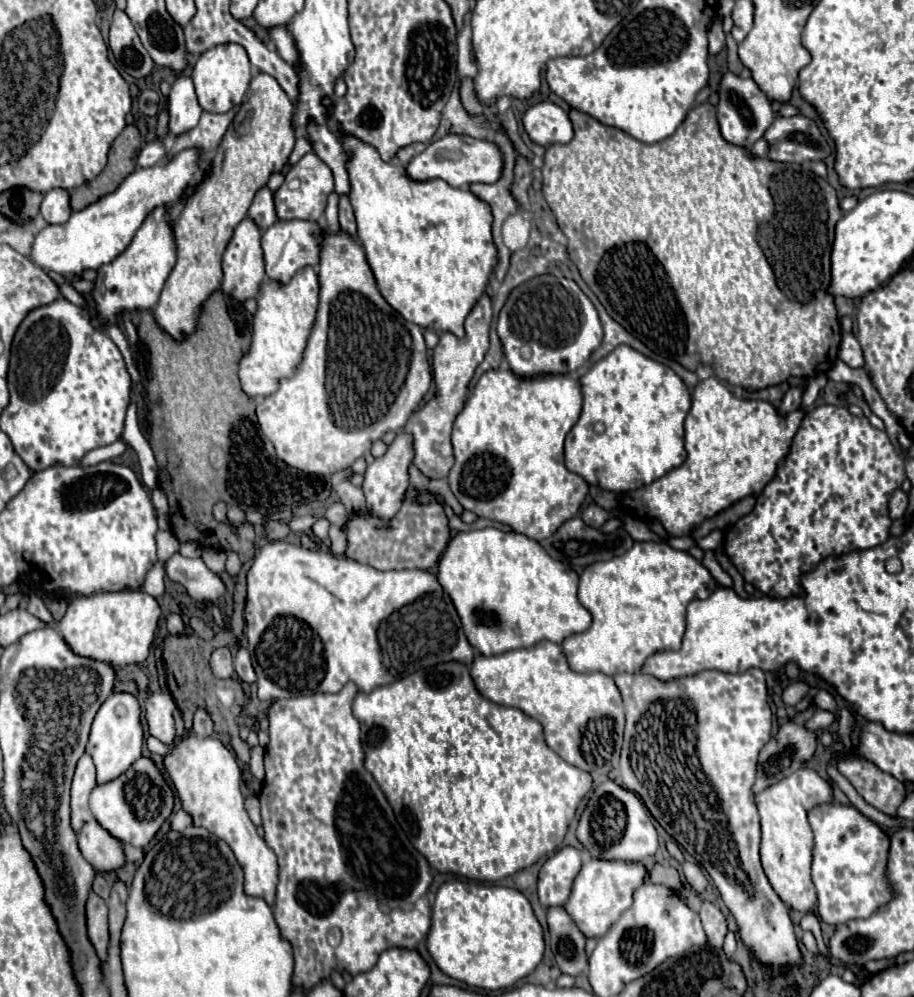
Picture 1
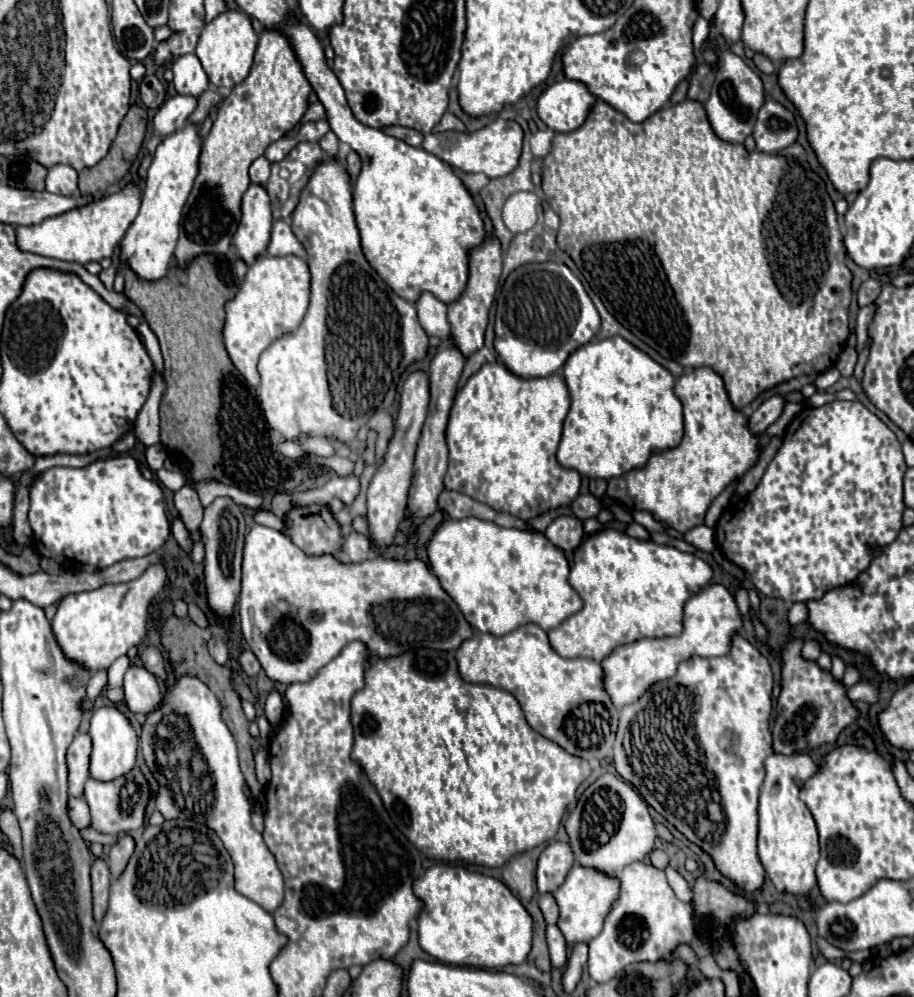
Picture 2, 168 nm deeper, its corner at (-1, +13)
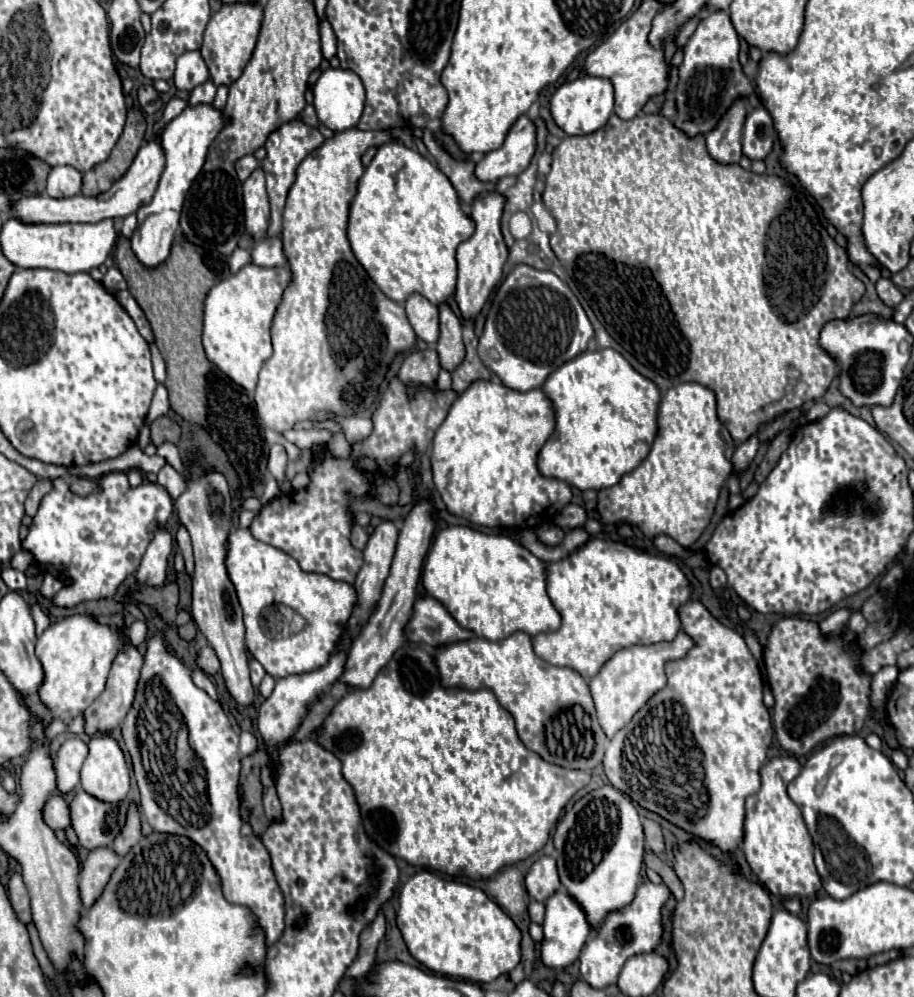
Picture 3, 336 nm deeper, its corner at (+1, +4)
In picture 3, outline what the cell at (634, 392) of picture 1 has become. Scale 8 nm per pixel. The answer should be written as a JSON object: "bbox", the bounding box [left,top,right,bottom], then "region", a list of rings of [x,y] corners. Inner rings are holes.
{"bbox":[538,350,660,490],"region":[[[616,350],[582,352],[570,362],[554,370],[542,384],[542,392],[554,408],[554,434],[538,452],[538,472],[546,478],[558,478],[578,490],[600,490],[614,486],[620,476],[634,470],[650,452],[658,432],[656,416],[660,406],[660,392],[656,384],[638,374]]]}

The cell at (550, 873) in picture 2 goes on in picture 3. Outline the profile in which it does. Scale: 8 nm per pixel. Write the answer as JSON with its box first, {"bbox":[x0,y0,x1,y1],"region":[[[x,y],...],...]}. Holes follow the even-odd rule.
{"bbox":[526,856,560,902],"region":[[[550,856],[538,858],[526,874],[526,890],[528,890],[530,898],[544,902],[558,888],[560,888],[560,878],[556,872],[556,862]]]}

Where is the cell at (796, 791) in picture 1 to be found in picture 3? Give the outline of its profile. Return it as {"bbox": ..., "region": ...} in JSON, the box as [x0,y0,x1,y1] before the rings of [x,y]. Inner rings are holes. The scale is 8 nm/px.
{"bbox":[742,758,822,898],"region":[[[772,758],[762,766],[760,790],[746,798],[742,850],[762,886],[770,894],[782,898],[814,898],[822,886],[812,858],[814,844],[802,820],[802,812],[786,794],[786,786],[798,776],[798,772],[800,764],[796,758]]]}

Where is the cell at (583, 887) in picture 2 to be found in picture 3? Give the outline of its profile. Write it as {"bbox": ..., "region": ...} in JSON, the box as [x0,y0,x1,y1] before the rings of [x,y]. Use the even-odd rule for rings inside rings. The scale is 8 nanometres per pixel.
{"bbox":[540,888,592,968],"region":[[[564,888],[554,892],[554,896],[550,896],[550,900],[546,900],[546,916],[542,922],[542,930],[544,930],[544,940],[540,944],[540,960],[548,968],[570,966],[580,956],[580,952],[592,932],[584,910],[564,892]]]}

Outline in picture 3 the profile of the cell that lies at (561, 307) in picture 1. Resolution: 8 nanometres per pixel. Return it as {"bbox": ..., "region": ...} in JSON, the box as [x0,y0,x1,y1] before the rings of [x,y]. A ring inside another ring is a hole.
{"bbox":[478,264,594,392],"region":[[[518,264],[492,298],[478,352],[502,384],[518,392],[528,392],[540,388],[554,368],[560,368],[566,360],[582,354],[592,336],[594,328],[566,282],[550,270]],[[488,348],[500,352],[498,362],[486,356]]]}

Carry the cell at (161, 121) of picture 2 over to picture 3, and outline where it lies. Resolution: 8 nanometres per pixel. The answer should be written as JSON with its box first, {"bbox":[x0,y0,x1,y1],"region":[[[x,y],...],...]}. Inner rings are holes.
{"bbox":[188,80,216,104],"region":[[[206,80],[204,84],[200,84],[192,90],[188,104],[208,104],[214,100],[214,96],[216,96],[216,84],[212,80]]]}

